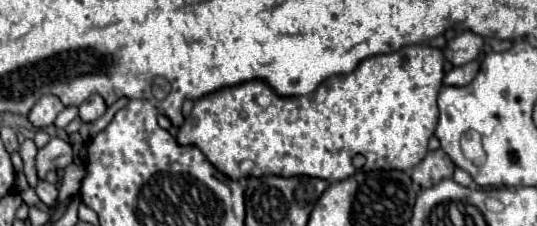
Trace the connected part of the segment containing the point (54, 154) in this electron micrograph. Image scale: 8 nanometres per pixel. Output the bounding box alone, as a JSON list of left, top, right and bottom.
[35,138,73,180]

